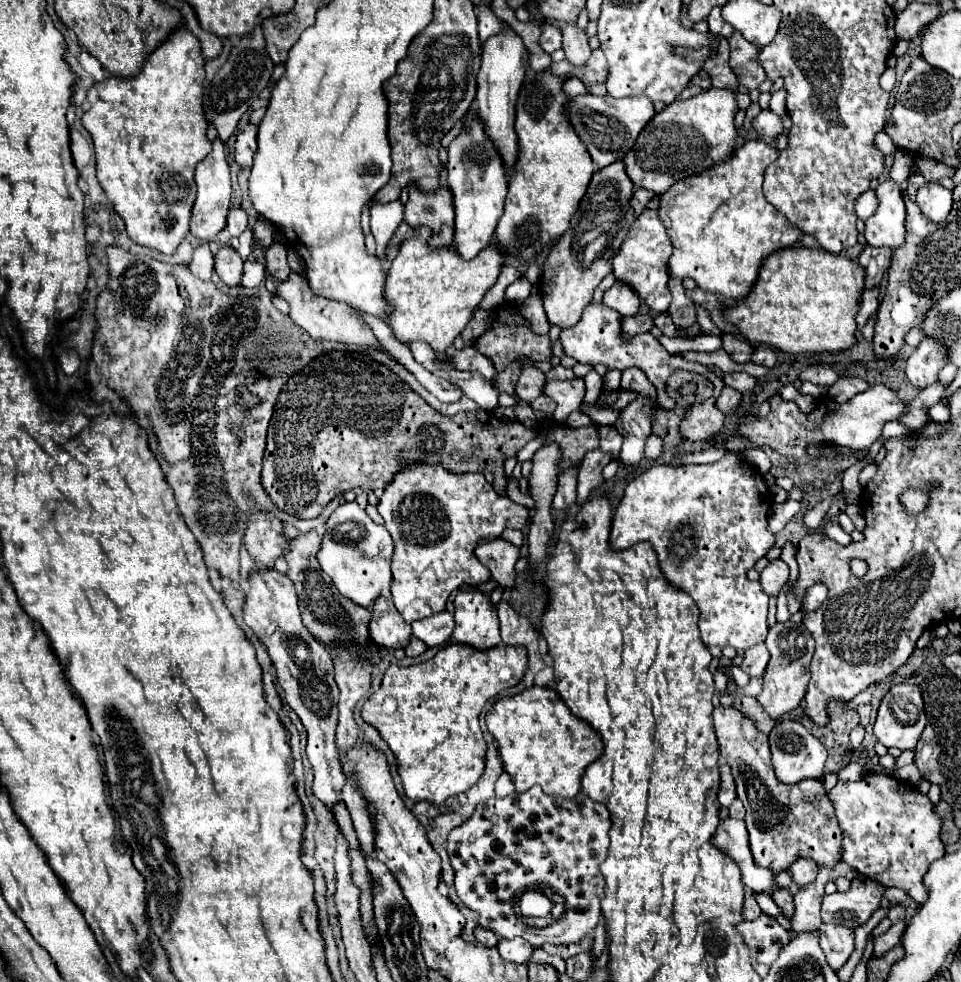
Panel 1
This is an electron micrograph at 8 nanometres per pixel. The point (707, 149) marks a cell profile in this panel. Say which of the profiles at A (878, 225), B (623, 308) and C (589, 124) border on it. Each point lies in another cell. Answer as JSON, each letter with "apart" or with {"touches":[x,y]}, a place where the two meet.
{"A":"apart","B":"apart","C":{"touches":[639,135]}}

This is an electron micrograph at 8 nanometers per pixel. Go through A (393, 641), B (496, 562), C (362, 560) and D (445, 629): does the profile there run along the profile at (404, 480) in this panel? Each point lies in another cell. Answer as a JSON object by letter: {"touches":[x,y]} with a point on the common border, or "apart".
{"A":{"touches":[399,612]},"B":{"touches":[477,557]},"C":{"touches":[391,559]},"D":{"touches":[428,616]}}

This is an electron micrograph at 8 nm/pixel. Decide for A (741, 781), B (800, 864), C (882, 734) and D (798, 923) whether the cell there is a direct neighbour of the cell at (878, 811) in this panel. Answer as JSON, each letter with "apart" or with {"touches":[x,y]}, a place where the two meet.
{"A":{"touches":[837,824]},"B":"apart","C":"apart","D":{"touches":[850,866]}}

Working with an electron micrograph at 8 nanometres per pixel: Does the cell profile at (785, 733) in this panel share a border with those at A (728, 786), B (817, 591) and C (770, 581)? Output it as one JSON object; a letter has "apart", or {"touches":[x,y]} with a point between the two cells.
{"A":"apart","B":"apart","C":"apart"}

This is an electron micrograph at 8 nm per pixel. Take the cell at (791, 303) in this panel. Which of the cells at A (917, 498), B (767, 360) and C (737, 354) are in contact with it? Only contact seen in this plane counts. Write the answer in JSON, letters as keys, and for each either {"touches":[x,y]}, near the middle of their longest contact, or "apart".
{"A":"apart","B":{"touches":[766,345]},"C":{"touches":[748,341]}}

